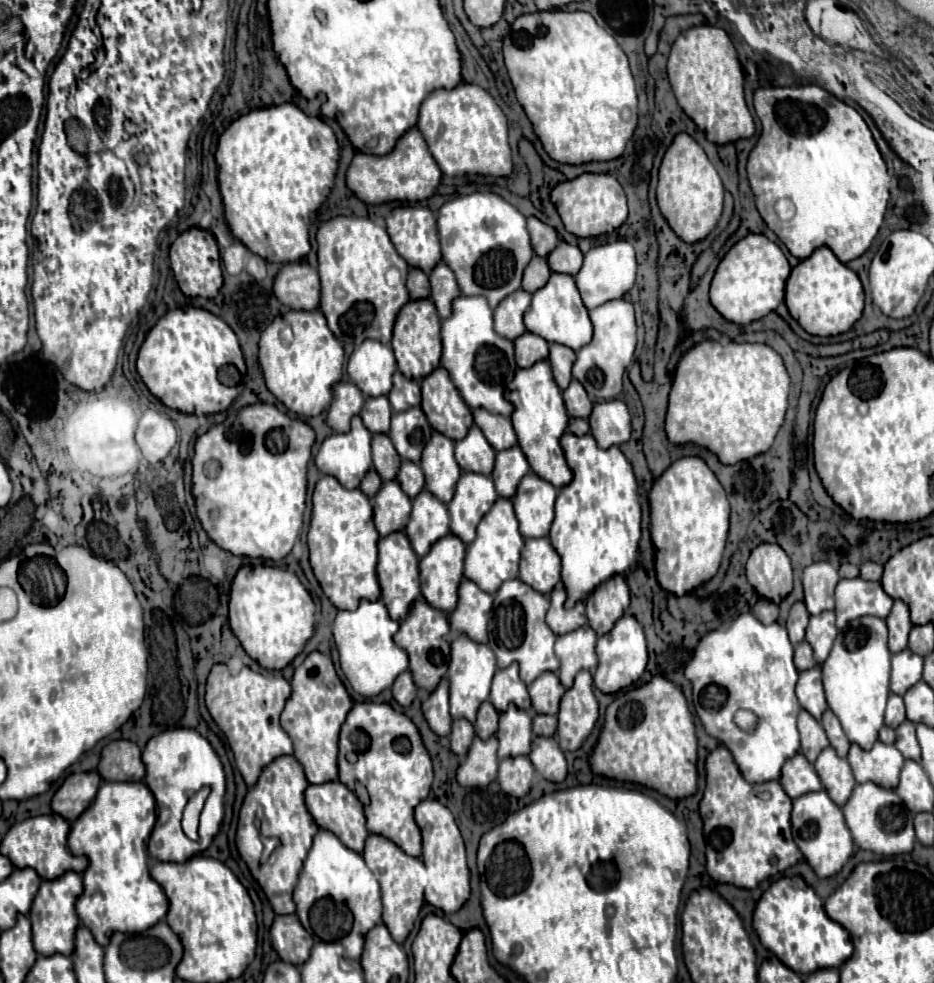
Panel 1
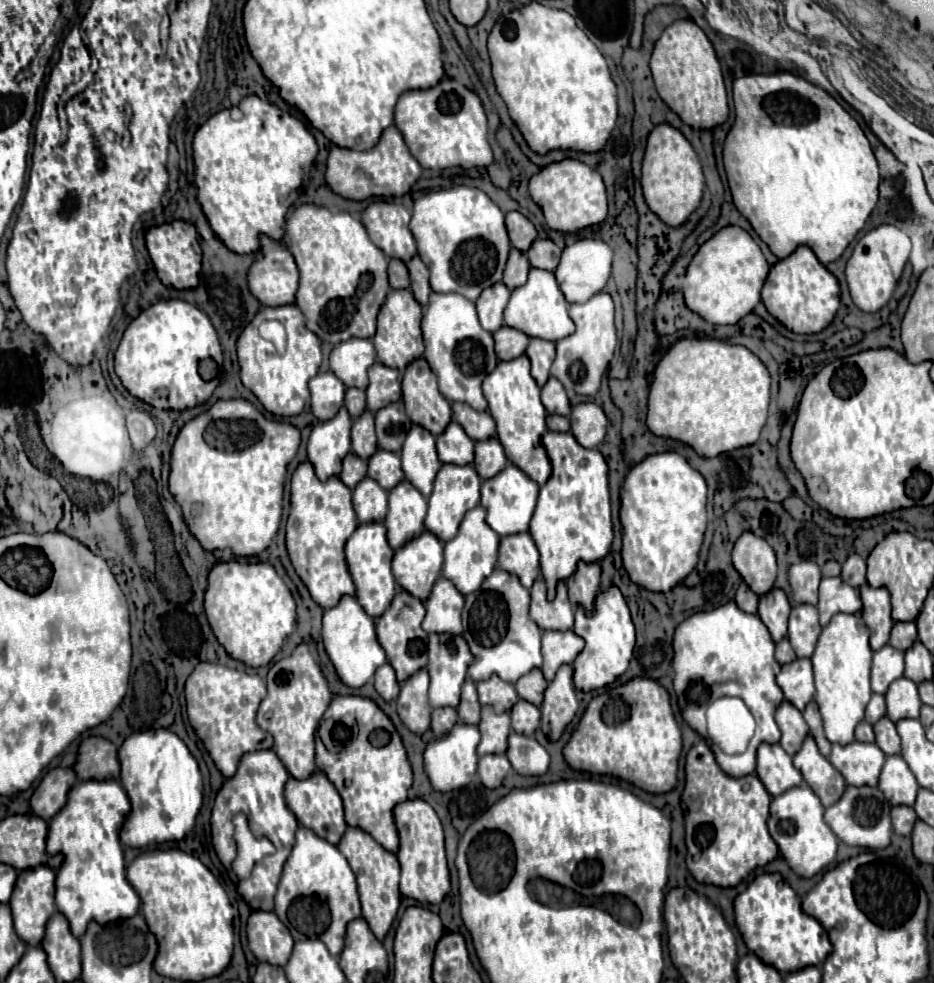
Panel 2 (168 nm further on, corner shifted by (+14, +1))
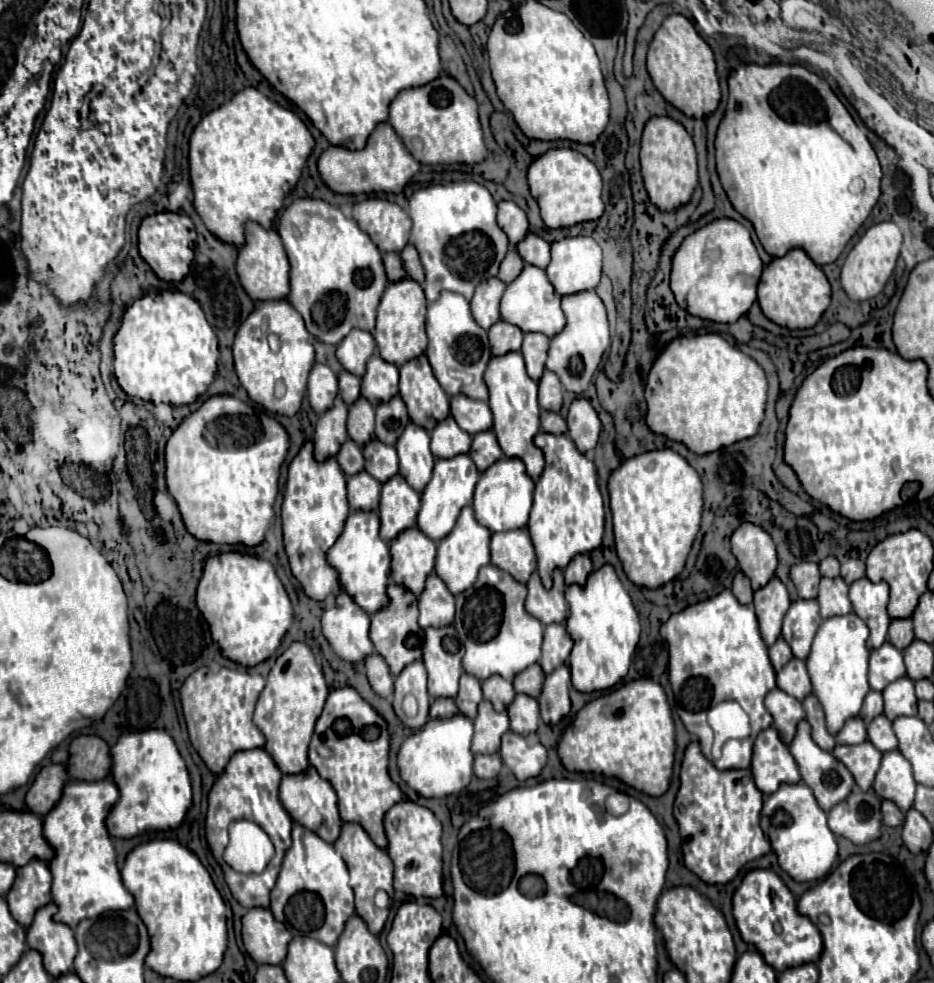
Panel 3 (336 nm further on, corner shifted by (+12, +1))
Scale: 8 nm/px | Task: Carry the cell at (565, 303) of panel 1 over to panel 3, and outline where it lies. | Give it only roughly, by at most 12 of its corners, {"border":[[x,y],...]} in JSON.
{"border":[[526,264],[506,286],[502,320],[552,338],[566,326],[546,272]]}

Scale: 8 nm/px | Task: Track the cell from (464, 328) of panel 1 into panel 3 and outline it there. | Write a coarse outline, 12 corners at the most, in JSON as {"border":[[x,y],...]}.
{"border":[[470,302],[428,304],[426,356],[448,396],[486,402],[492,354]]}

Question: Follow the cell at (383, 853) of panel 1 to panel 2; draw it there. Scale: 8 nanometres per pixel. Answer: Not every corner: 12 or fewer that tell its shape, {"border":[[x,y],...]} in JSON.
{"border":[[346,828],[362,918],[378,940],[400,906],[400,864],[370,834]]}

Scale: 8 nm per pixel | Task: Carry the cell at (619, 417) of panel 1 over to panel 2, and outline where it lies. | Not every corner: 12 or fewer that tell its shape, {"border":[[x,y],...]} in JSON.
{"border":[[596,404],[572,408],[574,438],[584,448],[604,440],[608,420]]}

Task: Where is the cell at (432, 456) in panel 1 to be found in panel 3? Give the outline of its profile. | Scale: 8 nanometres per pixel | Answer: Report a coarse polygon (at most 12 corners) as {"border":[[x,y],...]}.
{"border":[[410,422],[396,442],[400,474],[422,492],[436,460],[430,434]]}

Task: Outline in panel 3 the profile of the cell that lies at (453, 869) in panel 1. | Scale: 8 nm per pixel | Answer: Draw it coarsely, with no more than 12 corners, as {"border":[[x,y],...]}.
{"border":[[412,800],[384,818],[394,888],[442,896],[442,824]]}

